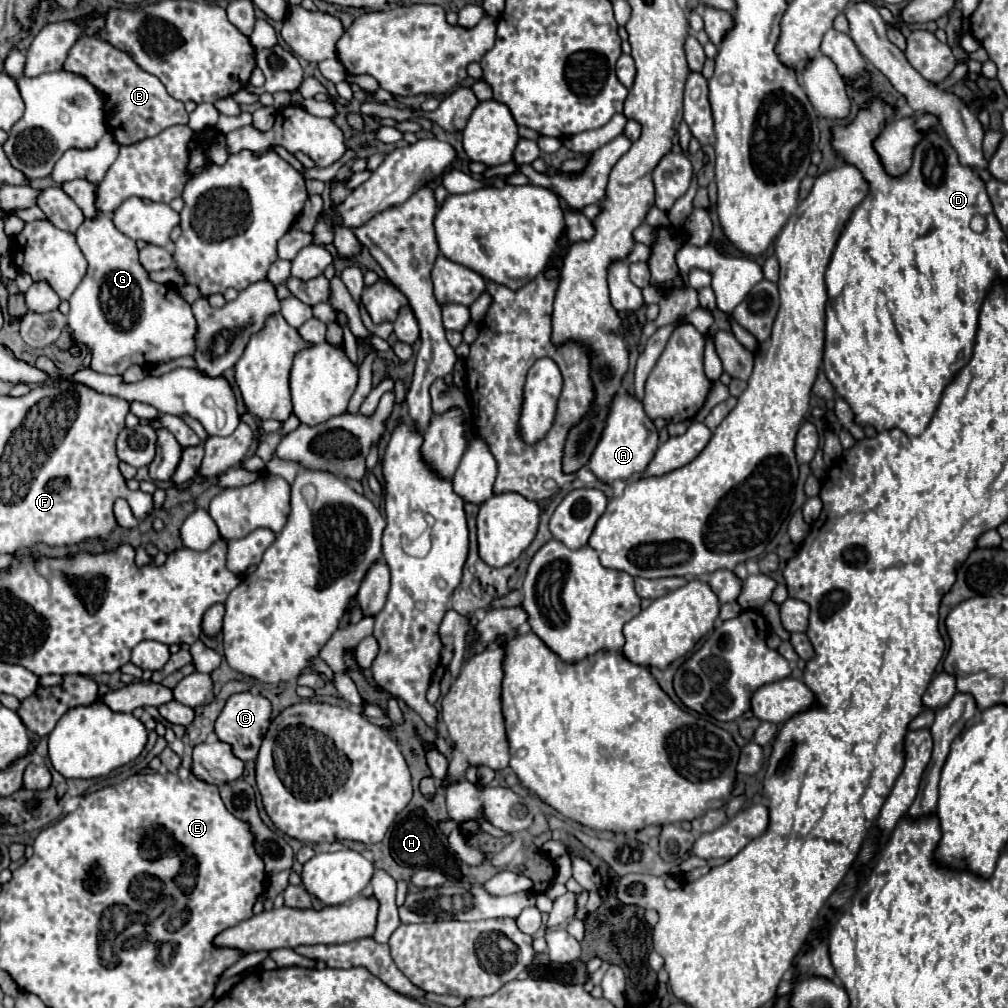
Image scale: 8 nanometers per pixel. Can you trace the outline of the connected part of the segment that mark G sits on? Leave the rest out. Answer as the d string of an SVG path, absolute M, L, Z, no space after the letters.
M97 210L95 218L85 218L75 238L89 268L69 298L71 310L67 322L73 330L75 344L91 348L91 368L99 374L123 374L131 364L147 364L149 368L179 356L191 356L197 328L191 306L176 289L149 278L137 258L135 240L121 234L101 210Z

